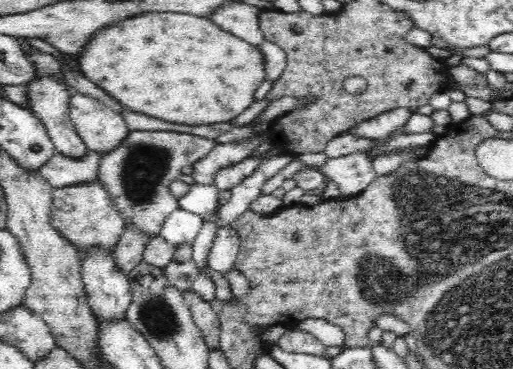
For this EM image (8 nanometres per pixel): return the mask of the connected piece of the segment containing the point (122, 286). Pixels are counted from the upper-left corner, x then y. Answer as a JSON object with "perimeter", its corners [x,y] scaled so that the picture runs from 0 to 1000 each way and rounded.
{"perimeter":[[[179,669],[179,680],[172,680],[162,694],[158,718],[160,762],[166,772],[170,794],[170,818],[175,824],[179,848],[187,864],[195,870],[226,870],[226,864],[242,864],[246,843],[257,821],[257,780],[250,748],[226,718],[218,686],[205,686],[197,675]]]}

